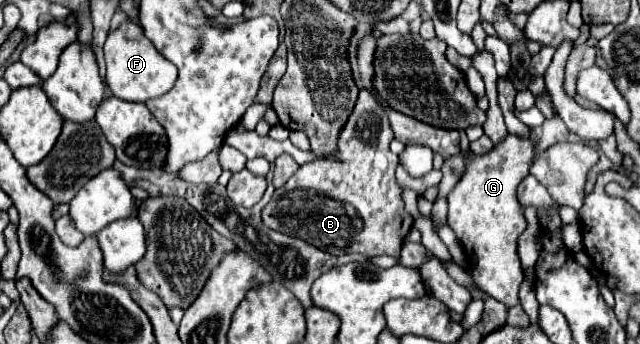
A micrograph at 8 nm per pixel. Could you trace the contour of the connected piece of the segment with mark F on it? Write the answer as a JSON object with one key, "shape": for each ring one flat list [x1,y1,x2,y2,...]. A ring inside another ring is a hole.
{"shape":[[125,20,117,30,109,32,105,42,105,62,107,62,107,86,113,92,113,96,121,100,145,102,149,98,163,96,173,88,177,80,177,68,155,50,149,38,145,38,143,28,133,20]]}

